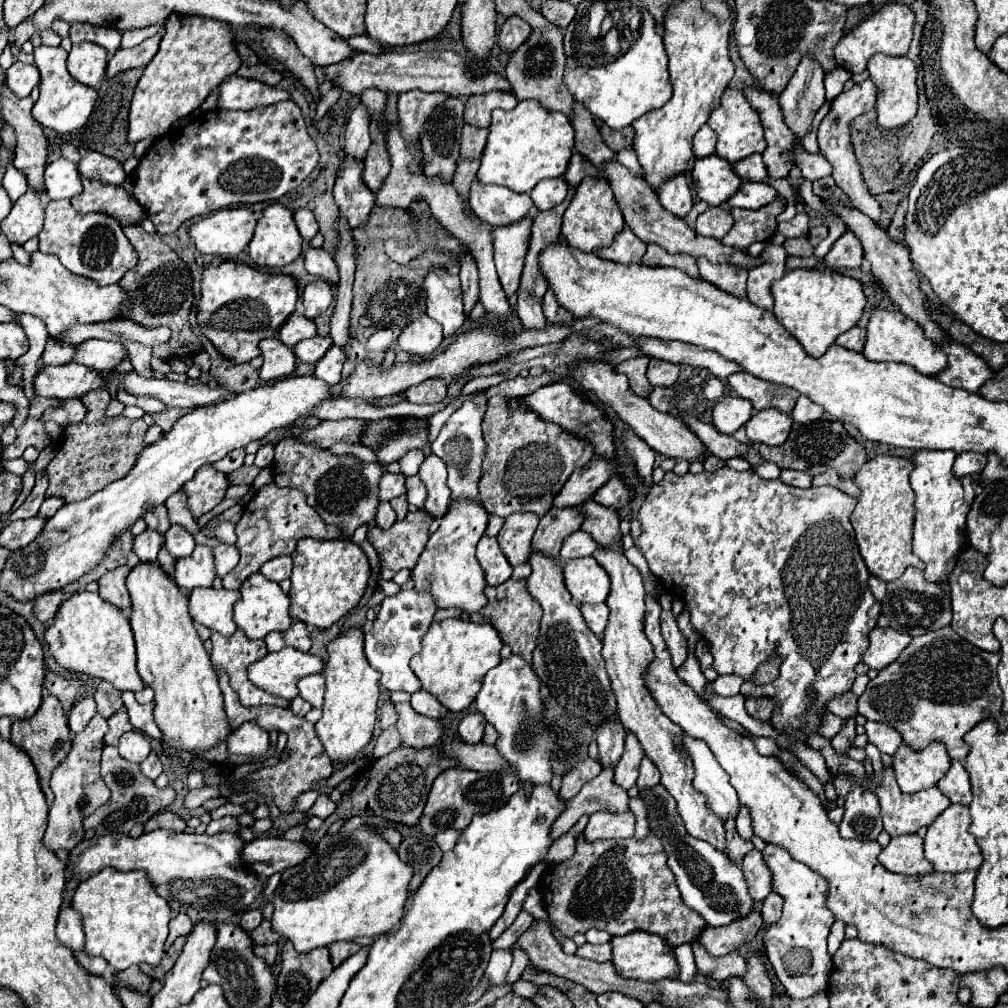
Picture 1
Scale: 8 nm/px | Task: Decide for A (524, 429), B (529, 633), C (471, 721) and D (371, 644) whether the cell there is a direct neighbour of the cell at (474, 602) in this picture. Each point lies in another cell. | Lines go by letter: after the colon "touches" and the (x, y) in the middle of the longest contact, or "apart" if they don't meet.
A: touches (484, 507)
B: touches (485, 599)
C: apart
D: touches (425, 590)

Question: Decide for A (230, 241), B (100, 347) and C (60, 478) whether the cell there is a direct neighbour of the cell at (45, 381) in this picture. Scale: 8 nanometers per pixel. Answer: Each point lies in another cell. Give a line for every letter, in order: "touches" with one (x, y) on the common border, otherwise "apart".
A: apart
B: touches (88, 366)
C: touches (91, 391)

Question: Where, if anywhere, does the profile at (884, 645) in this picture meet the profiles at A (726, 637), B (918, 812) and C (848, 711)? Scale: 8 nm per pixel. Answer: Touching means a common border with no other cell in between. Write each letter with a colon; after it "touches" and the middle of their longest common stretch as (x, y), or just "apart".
A: touches (869, 642)
B: apart
C: apart

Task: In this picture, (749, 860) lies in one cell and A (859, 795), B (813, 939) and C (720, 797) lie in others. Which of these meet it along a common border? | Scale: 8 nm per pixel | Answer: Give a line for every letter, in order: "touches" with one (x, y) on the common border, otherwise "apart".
A: apart
B: touches (768, 869)
C: apart

